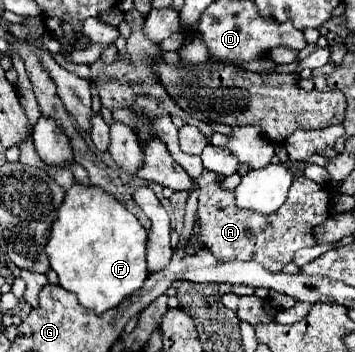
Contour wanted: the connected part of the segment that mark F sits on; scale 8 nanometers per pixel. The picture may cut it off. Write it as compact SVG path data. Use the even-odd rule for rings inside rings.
M73 184L57 210L57 220L49 228L45 252L49 256L51 268L59 274L59 284L77 294L81 306L101 314L109 308L121 304L121 300L135 290L139 290L147 278L147 264L145 264L145 244L147 244L147 230L141 222L111 194L107 194L99 186L85 186Z

